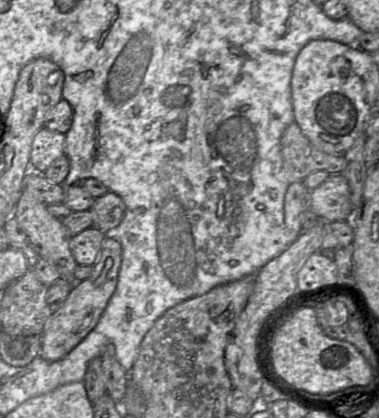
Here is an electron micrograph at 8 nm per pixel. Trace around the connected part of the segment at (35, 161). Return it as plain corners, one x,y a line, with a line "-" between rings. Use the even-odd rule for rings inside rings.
42,127
32,141
31,171
44,173
53,162
65,154
65,139
65,134

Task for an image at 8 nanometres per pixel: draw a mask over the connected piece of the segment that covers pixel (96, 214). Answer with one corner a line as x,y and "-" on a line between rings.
108,191
105,195
95,198
89,210
93,216
93,227
105,234
121,223
126,206
118,194

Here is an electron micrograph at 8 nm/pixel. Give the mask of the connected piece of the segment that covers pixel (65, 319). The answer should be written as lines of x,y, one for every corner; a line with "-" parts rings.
104,235
99,257
93,265
91,276
76,282
61,307
52,312
41,334
40,356
57,361
75,348
97,325
112,294
114,293
122,262
122,247
118,240

